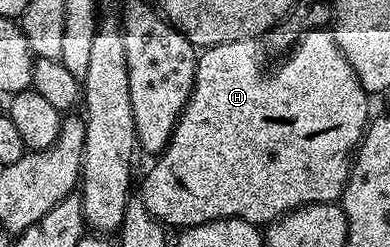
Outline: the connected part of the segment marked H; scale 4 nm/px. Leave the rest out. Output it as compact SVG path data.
M320 26L310 29L299 37L297 43L286 53L287 56L276 68L267 68L267 60L263 57L264 45L258 39L248 38L237 42L225 42L212 48L202 49L198 53L197 74L191 97L171 135L171 143L158 153L155 165L147 172L143 185L138 185L137 196L153 218L157 218L165 226L175 230L189 229L210 220L227 220L236 216L256 226L266 226L273 220L291 212L294 208L301 208L304 204L329 204L338 201L343 195L343 187L351 173L353 157L366 133L369 123L367 116L367 100L369 93L363 89L353 66L345 58L345 54L337 46L334 31L325 30Z

